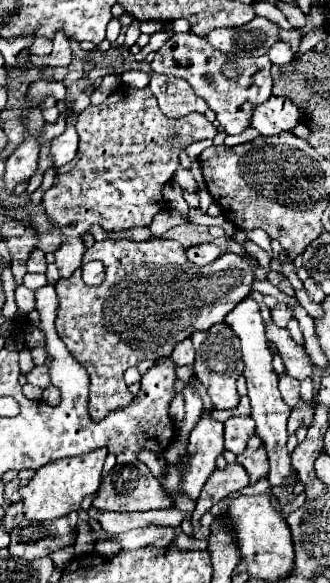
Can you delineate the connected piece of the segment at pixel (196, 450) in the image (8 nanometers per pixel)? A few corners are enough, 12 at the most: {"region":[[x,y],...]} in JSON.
{"region":[[202,409],[180,467],[164,489],[198,499],[222,455],[222,423]]}

